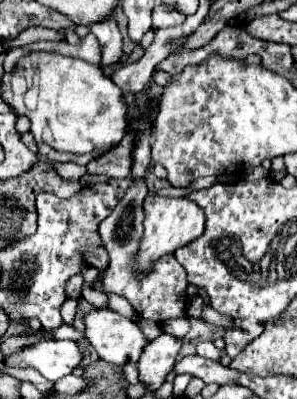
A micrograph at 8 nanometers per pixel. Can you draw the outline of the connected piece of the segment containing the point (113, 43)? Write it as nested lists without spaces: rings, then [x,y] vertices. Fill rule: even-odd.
[[[111,16],[111,20],[103,20],[103,24],[91,24],[89,30],[97,36],[97,40],[101,44],[101,50],[103,50],[101,64],[113,64],[123,56],[121,32],[119,32],[113,16]]]

